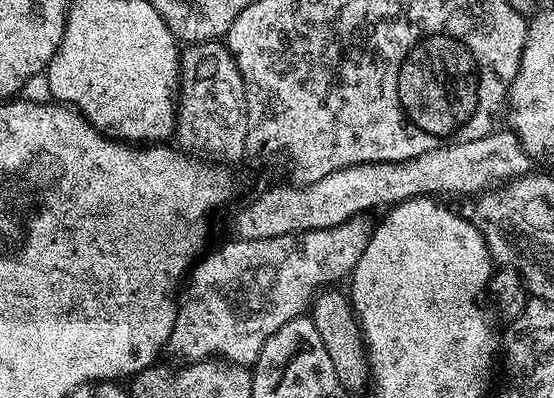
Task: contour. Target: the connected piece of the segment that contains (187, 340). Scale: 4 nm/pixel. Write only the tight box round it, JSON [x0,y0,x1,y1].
[168,219,371,366]

